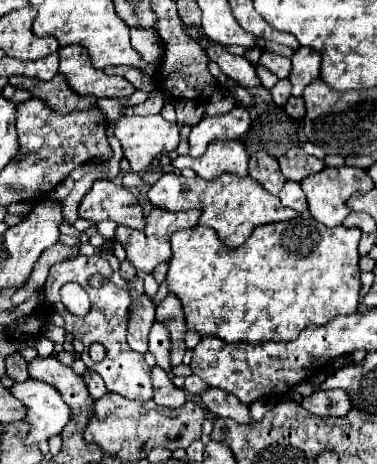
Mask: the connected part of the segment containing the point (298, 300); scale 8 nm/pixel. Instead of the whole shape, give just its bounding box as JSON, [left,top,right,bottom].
[167,215,361,345]

